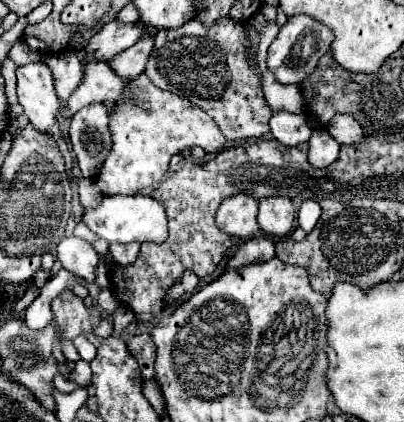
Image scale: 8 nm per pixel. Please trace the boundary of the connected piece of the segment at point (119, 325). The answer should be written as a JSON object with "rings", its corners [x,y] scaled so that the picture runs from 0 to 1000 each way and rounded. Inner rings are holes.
{"rings":[[[292,725],[287,739],[277,744],[277,758],[282,758],[282,787],[277,787],[277,796],[297,796],[302,782],[307,782],[322,763],[332,763],[332,739],[327,739],[327,735],[312,735],[307,725]]]}

